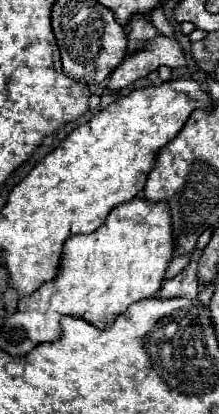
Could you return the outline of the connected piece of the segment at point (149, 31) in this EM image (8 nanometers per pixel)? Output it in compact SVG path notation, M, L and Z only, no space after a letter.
M134 17L128 25L128 55L132 55L134 51L142 49L142 45L152 39L154 35L158 35L156 27L144 19L144 17Z

